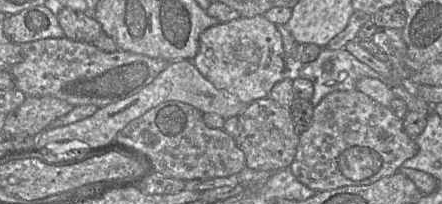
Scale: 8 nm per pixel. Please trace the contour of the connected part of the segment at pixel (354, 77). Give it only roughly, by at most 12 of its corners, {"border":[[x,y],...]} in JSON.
{"border":[[323,48],[298,66],[313,83],[313,106],[332,92],[356,89],[363,77],[393,81],[345,48]]}

